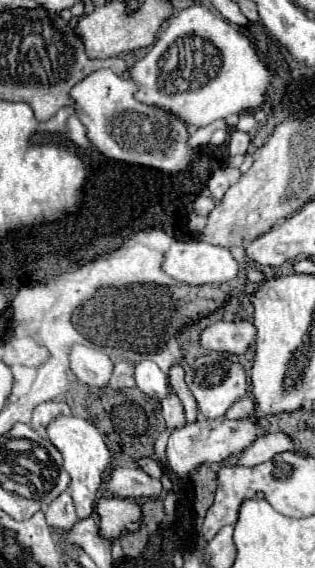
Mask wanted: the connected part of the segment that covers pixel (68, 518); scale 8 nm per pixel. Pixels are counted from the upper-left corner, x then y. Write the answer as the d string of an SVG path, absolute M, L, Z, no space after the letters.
M63 492L61 496L57 496L57 498L45 508L45 516L47 516L47 524L49 524L51 528L69 532L69 530L75 526L75 522L77 522L73 498L69 496L69 492Z

